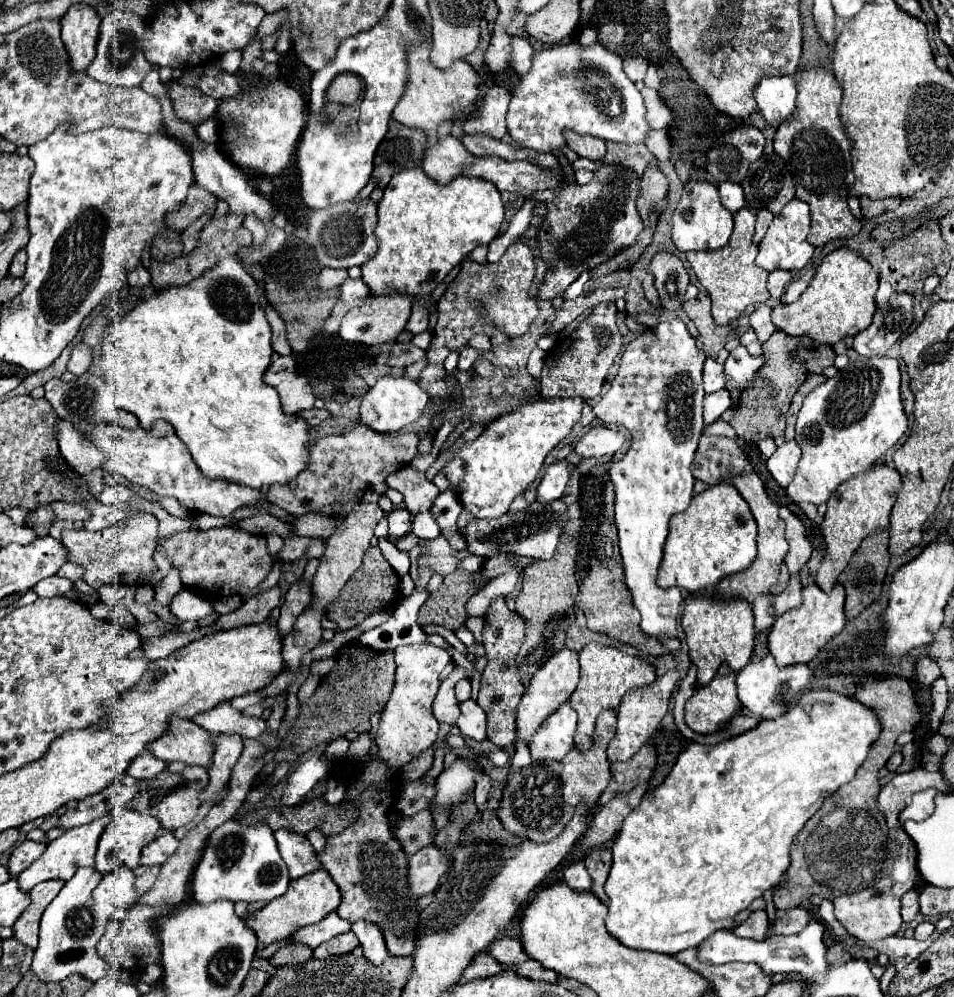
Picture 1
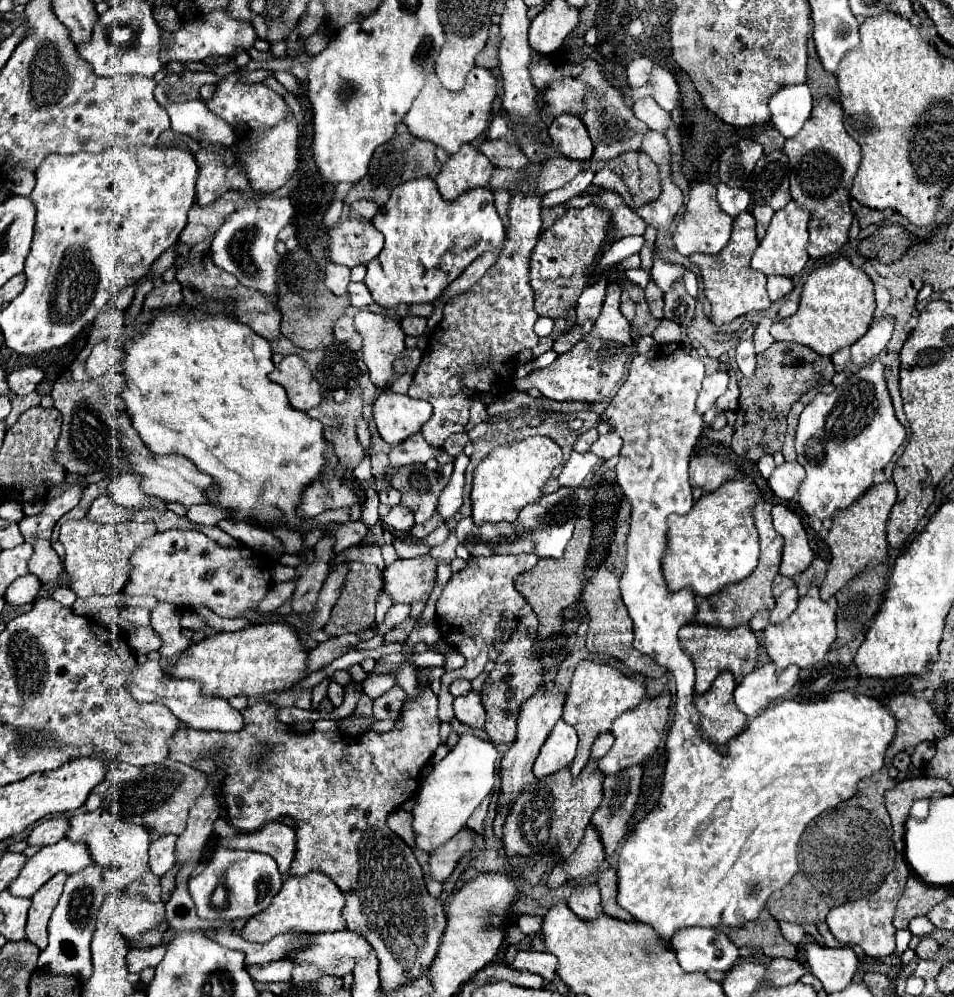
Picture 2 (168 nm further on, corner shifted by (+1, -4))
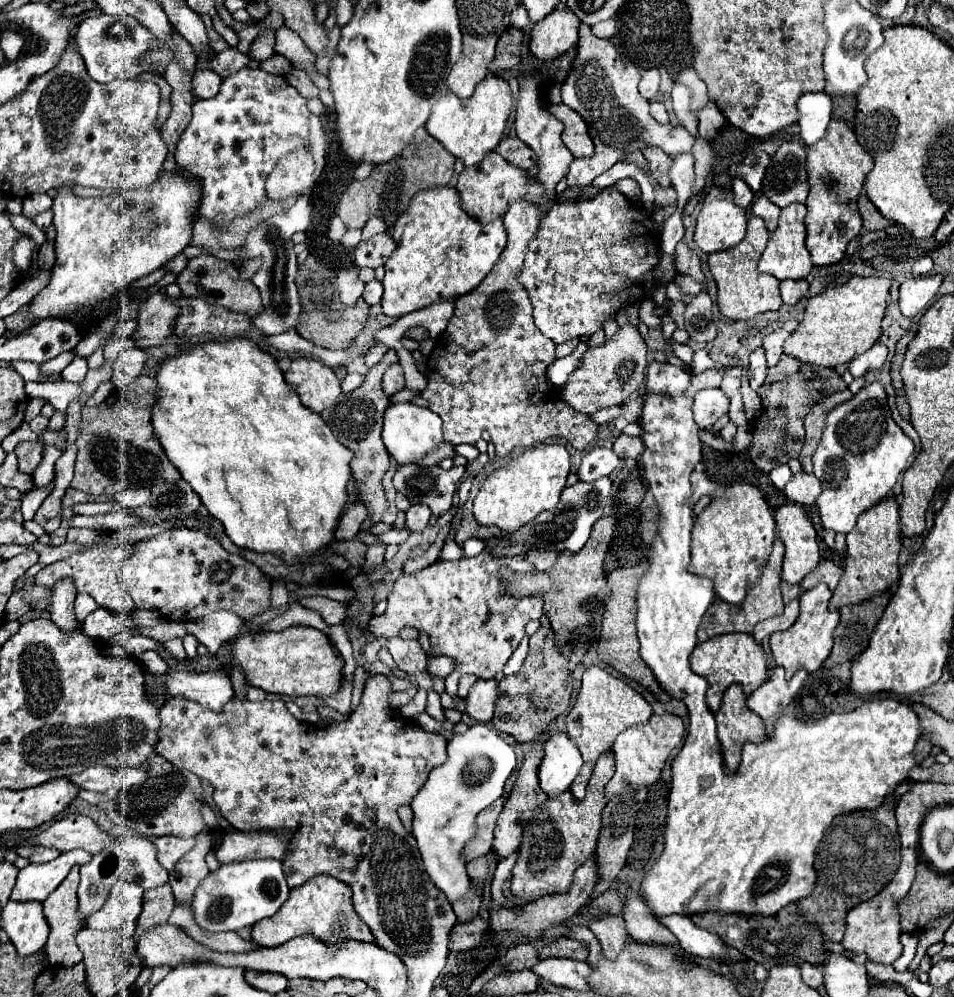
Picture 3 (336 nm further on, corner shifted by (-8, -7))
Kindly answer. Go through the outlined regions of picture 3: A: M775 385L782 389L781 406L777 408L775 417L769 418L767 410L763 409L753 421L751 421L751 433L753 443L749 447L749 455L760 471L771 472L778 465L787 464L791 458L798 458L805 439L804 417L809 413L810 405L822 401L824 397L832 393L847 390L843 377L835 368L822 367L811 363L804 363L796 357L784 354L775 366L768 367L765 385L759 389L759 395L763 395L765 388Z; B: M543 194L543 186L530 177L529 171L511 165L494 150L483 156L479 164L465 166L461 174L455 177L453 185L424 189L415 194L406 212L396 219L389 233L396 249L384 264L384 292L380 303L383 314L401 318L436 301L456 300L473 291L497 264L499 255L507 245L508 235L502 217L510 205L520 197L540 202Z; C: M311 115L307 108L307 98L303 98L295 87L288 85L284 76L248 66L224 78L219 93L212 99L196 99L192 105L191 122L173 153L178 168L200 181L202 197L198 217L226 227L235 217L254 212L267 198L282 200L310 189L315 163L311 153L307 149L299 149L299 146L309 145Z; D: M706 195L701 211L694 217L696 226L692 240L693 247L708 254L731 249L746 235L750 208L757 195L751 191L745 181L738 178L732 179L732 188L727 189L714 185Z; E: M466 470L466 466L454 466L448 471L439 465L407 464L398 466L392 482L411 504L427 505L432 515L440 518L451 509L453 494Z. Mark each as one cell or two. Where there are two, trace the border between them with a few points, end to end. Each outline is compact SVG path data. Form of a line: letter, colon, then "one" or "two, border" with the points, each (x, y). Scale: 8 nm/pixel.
A: one
B: two, border (453, 185), (458, 193), (459, 205), (466, 212), (482, 221), (501, 217)
C: two, border (298, 147), (283, 154), (266, 176), (265, 193), (268, 197)
D: two, border (732, 188), (732, 200), (748, 213)
E: one

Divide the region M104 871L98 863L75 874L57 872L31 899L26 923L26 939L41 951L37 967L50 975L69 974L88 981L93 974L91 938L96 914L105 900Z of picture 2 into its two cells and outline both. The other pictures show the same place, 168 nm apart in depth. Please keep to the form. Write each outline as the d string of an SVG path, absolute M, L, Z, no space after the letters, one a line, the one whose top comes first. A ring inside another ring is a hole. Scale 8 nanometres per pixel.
M93 863L86 869L68 875L62 895L48 921L49 944L41 951L37 967L49 972L50 975L69 974L88 981L93 974L91 938L96 926L96 914L105 900L104 871L98 863Z
M57 872L32 896L26 923L26 939L38 946L40 951L44 951L49 944L48 921L62 895L67 878L66 872Z

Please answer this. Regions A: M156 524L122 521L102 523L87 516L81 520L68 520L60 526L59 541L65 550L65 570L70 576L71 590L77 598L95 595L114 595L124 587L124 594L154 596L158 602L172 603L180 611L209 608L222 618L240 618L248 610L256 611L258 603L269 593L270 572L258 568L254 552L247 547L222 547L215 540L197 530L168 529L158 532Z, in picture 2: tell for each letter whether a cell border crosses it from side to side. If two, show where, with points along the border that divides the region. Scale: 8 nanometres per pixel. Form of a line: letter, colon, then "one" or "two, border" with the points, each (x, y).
A: two, border (156, 530), (129, 556), (130, 568), (127, 572), (124, 586)

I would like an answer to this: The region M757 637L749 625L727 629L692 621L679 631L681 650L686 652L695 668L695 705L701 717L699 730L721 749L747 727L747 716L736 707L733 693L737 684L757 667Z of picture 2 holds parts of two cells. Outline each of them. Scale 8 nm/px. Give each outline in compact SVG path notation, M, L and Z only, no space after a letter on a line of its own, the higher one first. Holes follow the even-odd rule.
M695 621L679 631L681 650L686 652L695 668L695 695L702 695L710 689L715 678L722 672L730 672L740 684L744 678L757 667L757 650L759 647L758 634L749 625L727 629L714 626L700 625Z
M722 672L705 694L695 695L701 717L699 730L721 749L747 727L747 716L738 710L734 701L736 686L732 673Z

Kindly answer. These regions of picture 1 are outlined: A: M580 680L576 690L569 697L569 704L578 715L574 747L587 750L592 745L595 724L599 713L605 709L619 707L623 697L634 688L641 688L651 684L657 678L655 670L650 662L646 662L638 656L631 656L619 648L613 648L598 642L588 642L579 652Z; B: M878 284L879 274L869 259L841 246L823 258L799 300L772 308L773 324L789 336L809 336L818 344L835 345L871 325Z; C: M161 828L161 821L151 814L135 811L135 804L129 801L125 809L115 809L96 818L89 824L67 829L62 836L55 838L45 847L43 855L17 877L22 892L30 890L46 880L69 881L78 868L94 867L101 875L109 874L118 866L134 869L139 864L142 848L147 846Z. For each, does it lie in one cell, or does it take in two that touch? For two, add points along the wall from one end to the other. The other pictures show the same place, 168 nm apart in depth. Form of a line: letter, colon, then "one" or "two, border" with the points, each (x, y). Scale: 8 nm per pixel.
A: one
B: one
C: two, border (134, 811), (125, 810), (102, 831), (95, 848), (94, 866)

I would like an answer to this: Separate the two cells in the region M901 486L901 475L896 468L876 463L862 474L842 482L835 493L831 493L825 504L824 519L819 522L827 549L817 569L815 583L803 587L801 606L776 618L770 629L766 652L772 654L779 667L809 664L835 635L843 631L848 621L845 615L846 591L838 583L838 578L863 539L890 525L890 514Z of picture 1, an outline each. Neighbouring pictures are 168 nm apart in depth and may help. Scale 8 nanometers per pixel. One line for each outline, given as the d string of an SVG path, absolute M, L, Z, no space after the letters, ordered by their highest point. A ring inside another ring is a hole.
M876 463L862 474L842 482L835 493L831 493L825 504L827 510L824 519L819 522L827 549L817 569L815 583L823 592L829 593L838 583L841 572L848 567L851 556L861 546L863 539L890 525L890 514L901 486L901 475L896 468Z
M816 583L808 584L803 587L802 596L801 606L776 618L770 629L766 652L772 654L779 667L809 664L835 635L843 631L848 621L845 615L846 591L841 583L836 583L829 593L823 592Z

